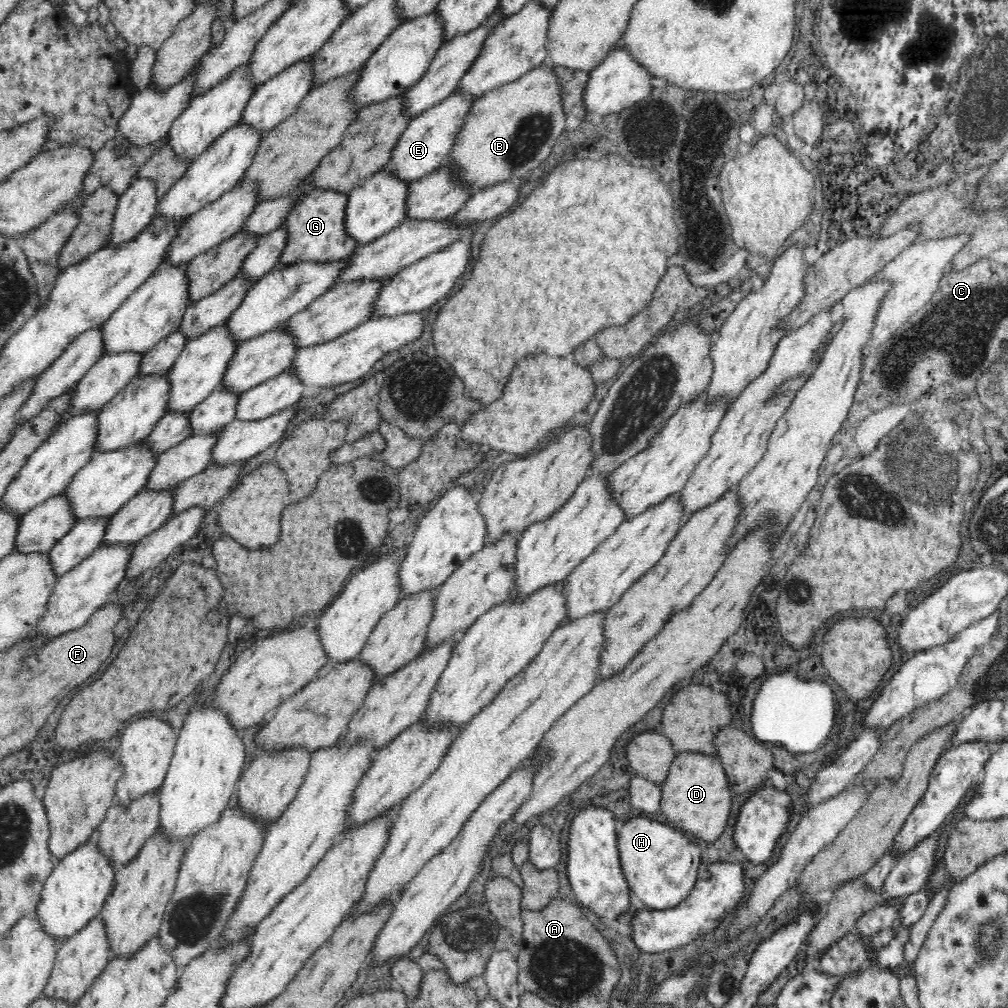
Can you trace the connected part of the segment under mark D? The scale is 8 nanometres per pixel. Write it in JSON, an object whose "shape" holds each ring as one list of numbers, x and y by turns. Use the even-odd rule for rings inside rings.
{"shape":[[686,751,673,758,664,782,661,782,660,810,664,818,686,834,694,834,706,842,714,842,726,828,730,818,729,782,716,754]]}

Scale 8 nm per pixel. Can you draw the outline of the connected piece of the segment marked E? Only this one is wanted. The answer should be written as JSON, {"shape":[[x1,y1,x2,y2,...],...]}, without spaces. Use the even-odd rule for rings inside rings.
{"shape":[[455,91,438,105,424,110,422,114,411,119,406,130,397,139,387,171,392,172,397,180,408,183,419,181,420,178,434,173,444,164,449,151,452,150,457,134,461,131,465,114,468,114,473,102,474,98,462,97,459,92]]}

